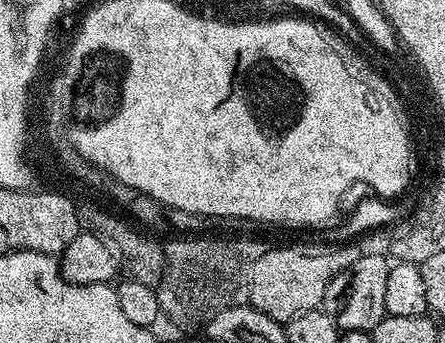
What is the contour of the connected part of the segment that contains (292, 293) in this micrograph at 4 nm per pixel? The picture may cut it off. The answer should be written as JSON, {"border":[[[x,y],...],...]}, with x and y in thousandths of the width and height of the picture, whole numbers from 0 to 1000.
{"border":[[[730,706],[654,711],[647,723],[602,720],[600,735],[578,752],[578,776],[569,776],[569,810],[560,819],[564,895],[629,939],[652,939],[676,915],[710,907],[726,883],[730,845],[739,845],[739,822],[748,822],[766,787],[784,787],[802,752],[820,743],[820,723],[807,711]]]}

